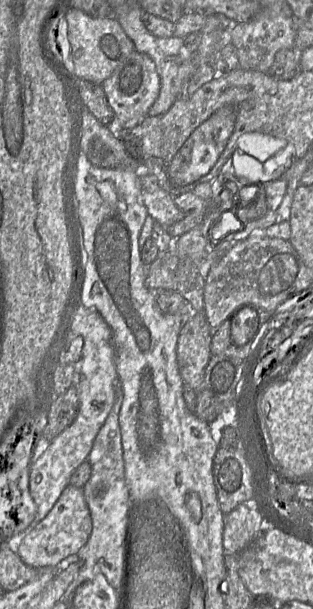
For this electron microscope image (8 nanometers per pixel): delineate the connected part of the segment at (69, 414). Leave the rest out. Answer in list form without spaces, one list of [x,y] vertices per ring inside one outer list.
[[[71,386],[65,393],[54,396],[54,401],[46,415],[46,425],[33,449],[31,463],[35,462],[50,443],[75,420],[79,408],[77,386]]]

